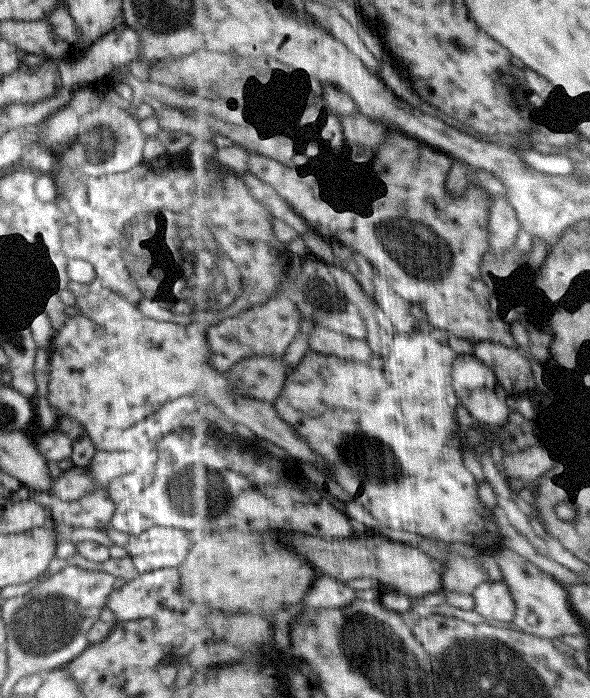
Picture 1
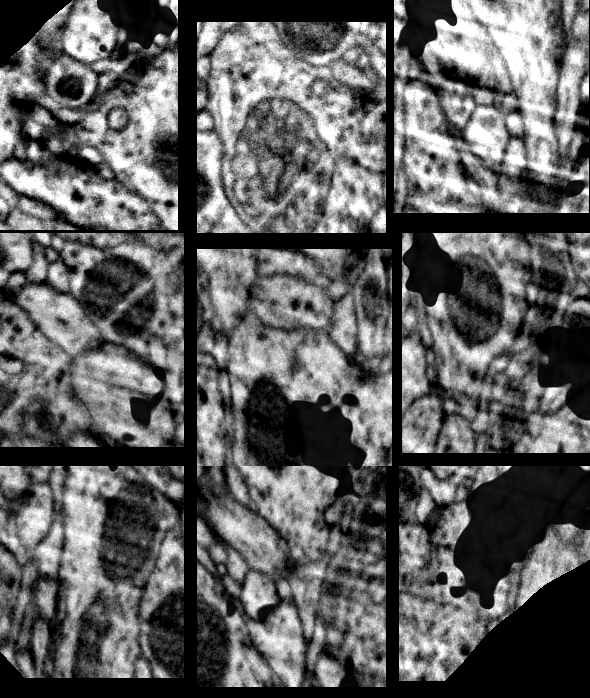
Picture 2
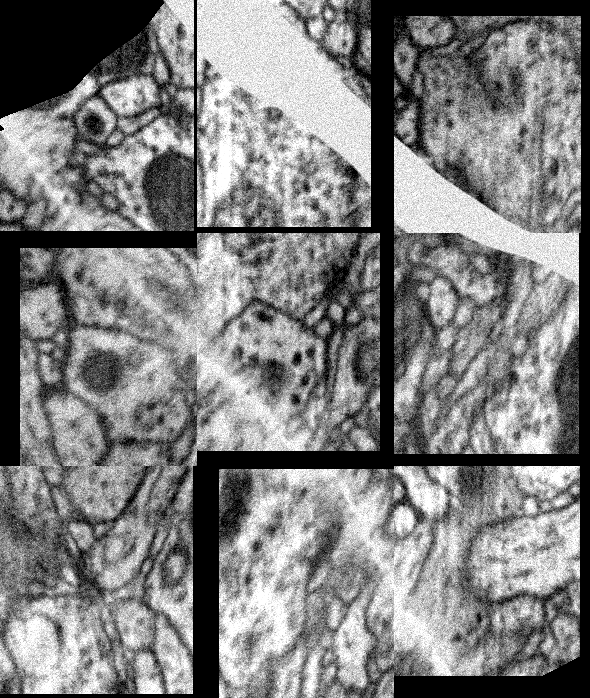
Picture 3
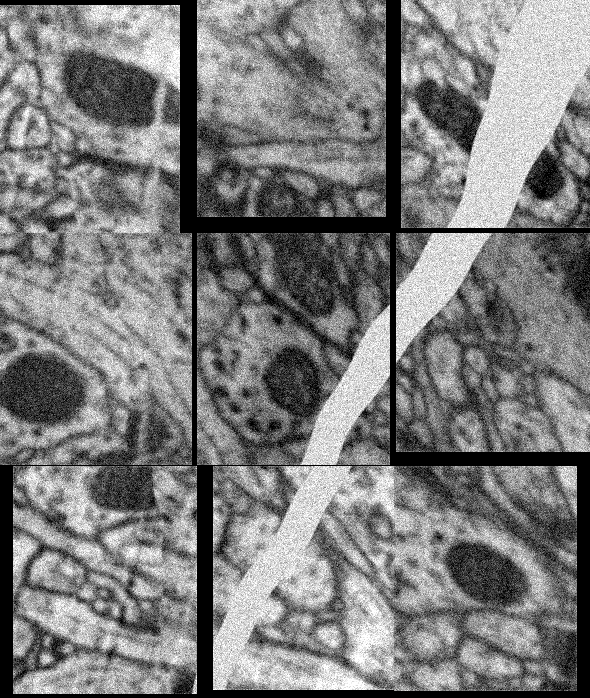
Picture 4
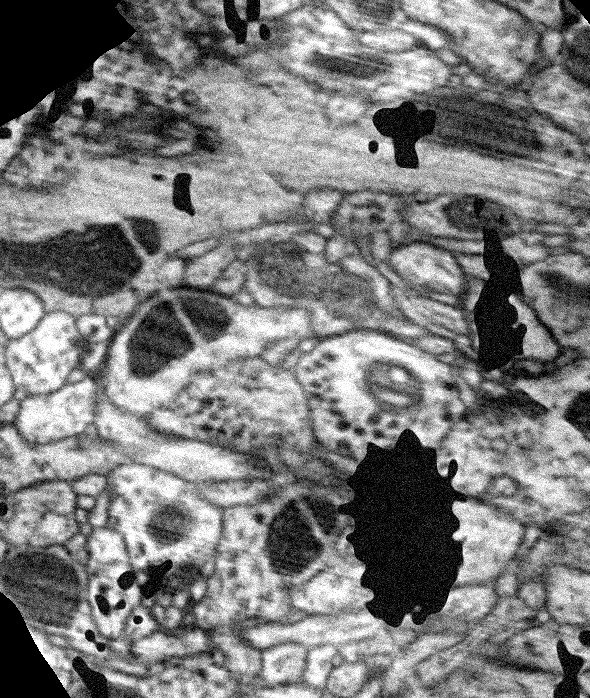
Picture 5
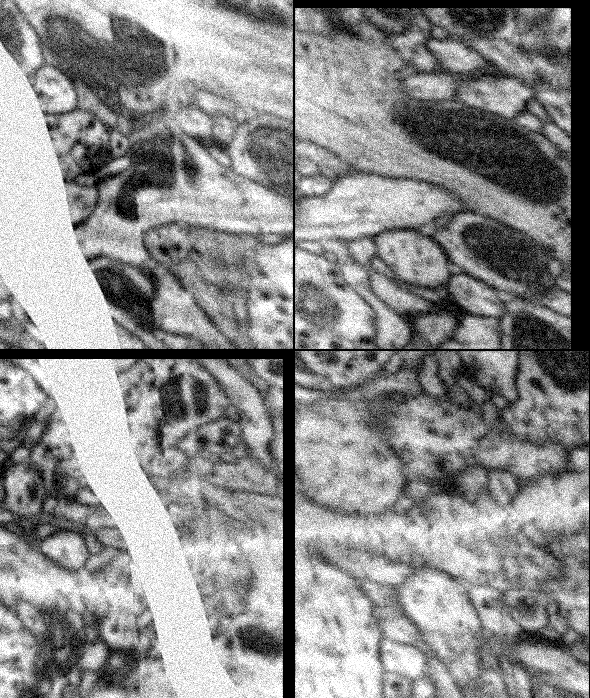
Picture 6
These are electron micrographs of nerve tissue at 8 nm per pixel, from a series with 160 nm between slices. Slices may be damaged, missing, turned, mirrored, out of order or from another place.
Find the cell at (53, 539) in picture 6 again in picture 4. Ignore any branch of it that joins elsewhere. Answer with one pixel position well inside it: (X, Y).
(55, 572)

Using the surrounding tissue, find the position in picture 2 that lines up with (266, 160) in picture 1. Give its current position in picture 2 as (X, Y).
(426, 122)

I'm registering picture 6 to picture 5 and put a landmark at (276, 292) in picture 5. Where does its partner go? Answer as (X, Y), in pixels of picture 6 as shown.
(259, 179)

